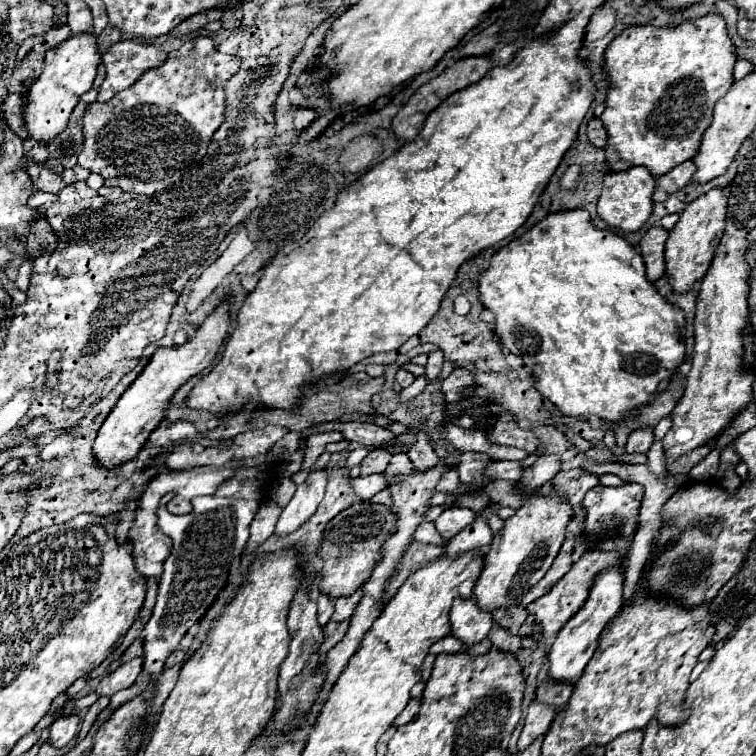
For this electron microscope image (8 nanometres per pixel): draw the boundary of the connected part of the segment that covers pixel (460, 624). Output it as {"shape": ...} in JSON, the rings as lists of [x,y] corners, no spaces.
{"shape":[[[455,599],[451,607],[451,631],[463,643],[471,645],[487,637],[493,625],[491,613],[483,607],[477,607],[475,599]]]}

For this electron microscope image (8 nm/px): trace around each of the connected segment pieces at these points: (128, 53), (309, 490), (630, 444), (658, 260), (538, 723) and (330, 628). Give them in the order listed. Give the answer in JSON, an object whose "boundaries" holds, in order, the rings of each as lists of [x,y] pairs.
{"boundaries":[[[[125,39],[115,43],[105,55],[103,65],[107,69],[107,77],[99,87],[97,101],[109,101],[115,93],[127,89],[137,81],[141,73],[145,73],[151,67],[157,67],[163,63],[167,53],[159,51],[153,45]]],[[[313,471],[305,483],[301,483],[289,501],[289,505],[281,511],[281,517],[275,525],[275,537],[279,535],[289,535],[297,531],[315,511],[317,505],[323,499],[327,485],[327,473],[325,471]]],[[[639,429],[639,431],[635,431],[631,437],[629,437],[629,441],[627,441],[627,445],[625,445],[625,453],[627,455],[631,455],[631,453],[647,453],[649,451],[649,447],[651,447],[651,443],[653,443],[653,431],[651,429]]],[[[663,227],[649,229],[641,239],[641,255],[647,267],[647,279],[655,283],[659,277],[665,275],[665,259],[663,259],[663,247],[667,241],[667,231]]],[[[535,701],[531,703],[531,707],[527,711],[527,717],[525,717],[525,725],[523,725],[521,737],[519,737],[519,743],[517,743],[519,753],[523,753],[535,739],[543,737],[549,731],[555,715],[557,715],[557,711],[553,707],[549,707],[549,705],[541,707]]],[[[331,621],[331,623],[327,623],[323,627],[323,631],[325,631],[325,643],[321,645],[321,653],[327,653],[337,641],[341,641],[341,635],[345,635],[347,625],[349,625],[349,621],[343,621],[343,623]]]]}

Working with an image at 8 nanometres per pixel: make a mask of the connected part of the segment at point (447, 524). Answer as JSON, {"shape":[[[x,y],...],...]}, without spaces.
{"shape":[[[449,507],[445,509],[437,519],[435,519],[435,527],[437,531],[445,537],[445,539],[451,539],[455,537],[459,531],[463,531],[465,527],[469,527],[473,521],[475,521],[477,513],[467,509],[467,507]]]}

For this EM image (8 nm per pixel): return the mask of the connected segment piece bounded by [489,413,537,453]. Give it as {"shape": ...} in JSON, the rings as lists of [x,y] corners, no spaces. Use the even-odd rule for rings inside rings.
{"shape":[[[505,413],[499,417],[499,421],[495,423],[493,433],[489,433],[489,439],[493,443],[501,443],[501,445],[511,445],[511,447],[519,447],[525,451],[533,451],[537,447],[537,439],[533,433],[517,427],[517,423]]]}

